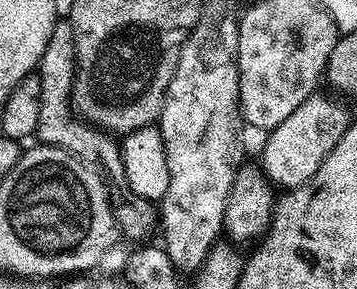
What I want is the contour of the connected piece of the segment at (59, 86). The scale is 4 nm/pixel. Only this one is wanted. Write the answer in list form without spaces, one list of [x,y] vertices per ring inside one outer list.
[[[57,21],[54,32],[46,44],[46,52],[40,57],[38,73],[40,76],[40,107],[38,108],[35,137],[43,145],[59,146],[61,150],[75,154],[85,163],[95,164],[101,171],[123,171],[124,165],[120,159],[120,148],[115,137],[83,121],[72,122],[74,116],[70,107],[70,95],[72,81],[76,75],[76,45],[72,43],[72,28],[67,21]]]

